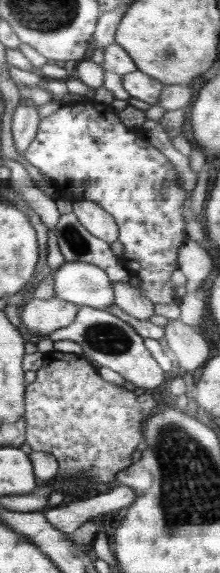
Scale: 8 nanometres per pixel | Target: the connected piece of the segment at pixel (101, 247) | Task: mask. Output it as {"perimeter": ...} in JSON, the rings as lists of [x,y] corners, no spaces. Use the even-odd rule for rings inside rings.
{"perimeter":[[[72,211],[61,214],[54,229],[59,250],[66,262],[87,262],[107,272],[113,283],[128,282],[131,272],[111,252],[104,239],[97,238]]]}

